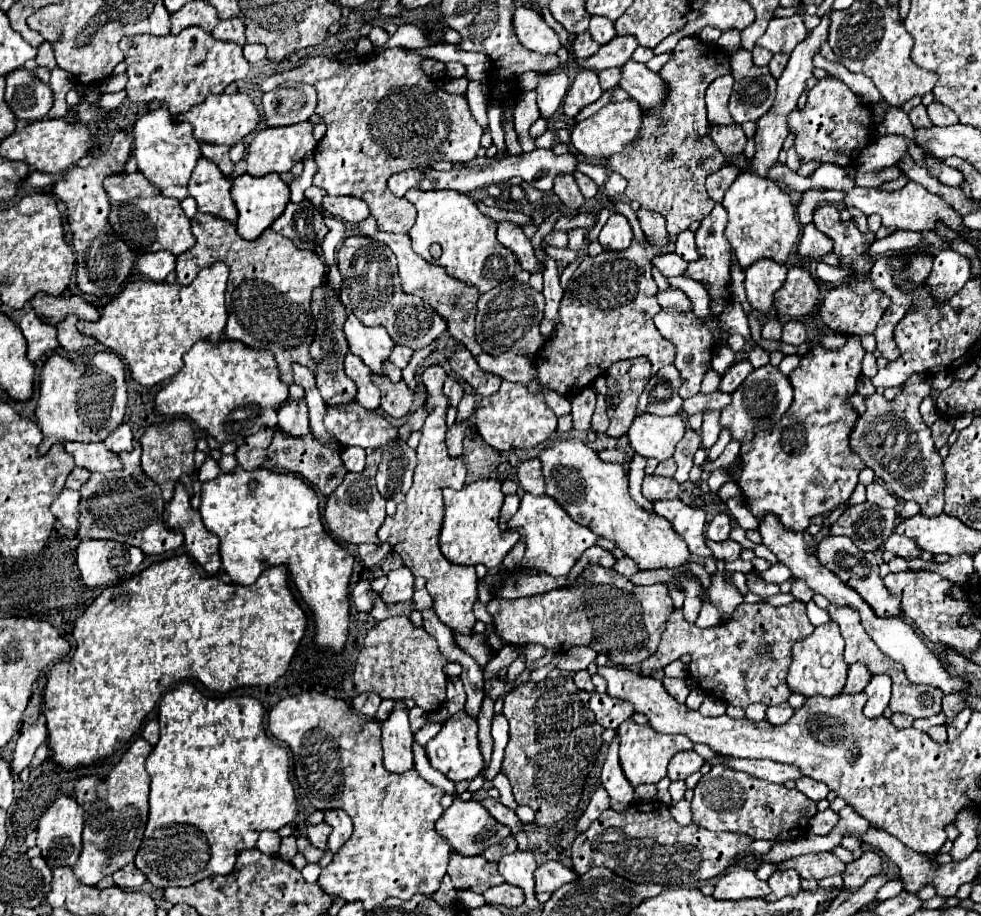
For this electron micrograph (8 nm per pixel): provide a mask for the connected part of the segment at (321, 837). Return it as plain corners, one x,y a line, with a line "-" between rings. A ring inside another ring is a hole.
325,822
307,828
307,838
311,840
313,846
317,846
321,850
327,850
327,838
329,838
329,834
331,834
331,826
325,824

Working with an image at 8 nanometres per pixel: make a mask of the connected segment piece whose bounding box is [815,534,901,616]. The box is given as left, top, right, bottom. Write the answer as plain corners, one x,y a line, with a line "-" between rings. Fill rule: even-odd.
823,536
817,544
817,552
815,552
817,560
827,566
831,572
835,572
847,586
851,586
853,590
859,592
859,596
875,610
875,614
881,614
881,616
897,616
901,612
901,602
897,602
897,596
893,598
889,594
889,590
885,590
885,584
883,580
879,578
879,564
875,560
875,554
873,552
863,552
859,550
851,538
845,538
845,536

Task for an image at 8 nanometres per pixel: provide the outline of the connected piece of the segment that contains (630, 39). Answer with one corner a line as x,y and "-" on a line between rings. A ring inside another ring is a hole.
633,34
615,36
611,42
603,44
597,54
593,54
585,60
577,60
577,62
581,68
589,68
595,72
611,68
611,66
623,66
625,62
631,60
631,54
635,52
637,46
639,44
637,44
637,38

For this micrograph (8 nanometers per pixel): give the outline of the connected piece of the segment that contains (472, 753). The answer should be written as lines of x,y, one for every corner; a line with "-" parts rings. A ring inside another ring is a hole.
467,712
453,714
439,730
435,738
431,738
425,746
427,758
431,766
439,772
443,772
449,780
461,782
461,780
473,780
483,770
483,756
479,750
479,738
477,738
477,722

